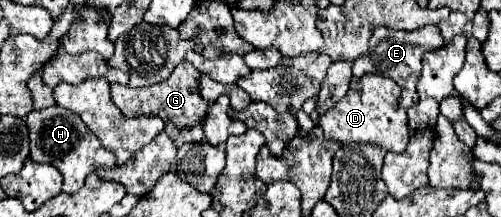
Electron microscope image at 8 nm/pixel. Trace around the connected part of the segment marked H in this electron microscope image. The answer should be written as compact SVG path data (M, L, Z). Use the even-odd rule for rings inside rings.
M50 106L44 110L32 110L26 116L28 136L30 136L30 158L34 162L46 162L60 170L64 176L64 192L74 194L84 186L84 180L90 172L100 166L114 166L116 156L112 150L104 148L100 140L88 130L88 126L70 110L60 106Z

